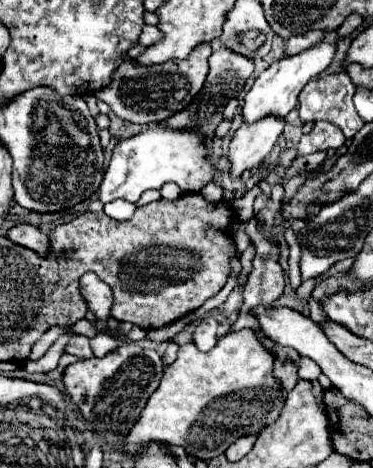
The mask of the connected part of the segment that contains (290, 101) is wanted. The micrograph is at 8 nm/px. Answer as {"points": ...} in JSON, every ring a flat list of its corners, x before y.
{"points":[[321,41,315,47,309,47,307,51,301,51,297,55,293,55,293,57,283,57,281,61,273,63,271,67,267,67,255,79,251,91,245,97,245,105,241,109,243,121,245,123,255,123,257,119,261,119,265,115,281,115,281,117,285,117,297,105,297,95,301,93,301,89,331,65,333,55,335,55,335,45]]}

